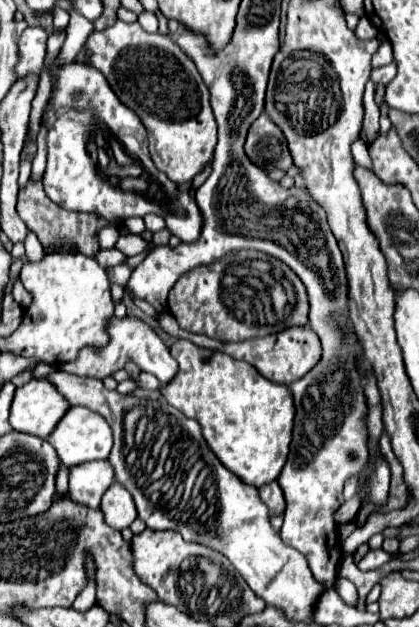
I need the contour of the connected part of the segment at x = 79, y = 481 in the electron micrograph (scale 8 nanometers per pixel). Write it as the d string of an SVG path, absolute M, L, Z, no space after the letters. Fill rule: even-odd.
M107 460L73 466L69 474L69 496L89 508L99 508L101 496L113 484L115 472Z

